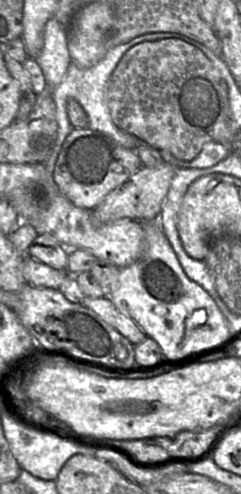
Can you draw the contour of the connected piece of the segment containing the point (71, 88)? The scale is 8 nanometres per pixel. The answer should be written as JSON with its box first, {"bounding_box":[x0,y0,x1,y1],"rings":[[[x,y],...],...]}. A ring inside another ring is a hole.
{"bounding_box":[36,18,131,146],"rings":[[[51,18],[45,25],[45,28],[44,28],[44,35],[43,35],[43,47],[42,47],[42,50],[40,51],[39,55],[36,57],[36,62],[38,63],[38,65],[40,66],[43,74],[44,74],[44,77],[45,77],[45,80],[46,80],[46,84],[47,86],[49,87],[52,87],[51,89],[51,93],[52,93],[52,96],[53,96],[53,99],[55,100],[55,106],[62,106],[62,107],[65,107],[65,113],[67,115],[67,119],[69,121],[69,118],[68,118],[68,114],[67,114],[67,101],[70,99],[70,98],[73,98],[74,100],[76,100],[80,106],[83,108],[83,110],[85,111],[85,113],[87,114],[87,117],[88,117],[88,128],[89,129],[92,129],[92,130],[96,130],[96,131],[99,131],[99,132],[103,132],[109,136],[111,136],[113,139],[115,139],[118,143],[120,143],[121,145],[123,146],[129,146],[131,145],[129,141],[129,137],[127,135],[127,132],[121,130],[120,128],[118,128],[115,123],[112,121],[111,119],[111,116],[110,116],[110,113],[109,113],[109,110],[108,110],[108,107],[107,107],[107,104],[106,104],[106,98],[105,98],[105,92],[106,92],[106,83],[108,81],[108,79],[110,78],[110,76],[112,75],[112,73],[114,72],[115,68],[117,67],[118,63],[120,62],[120,60],[123,58],[123,56],[130,50],[131,48],[127,48],[126,46],[126,43],[125,44],[121,44],[121,45],[118,45],[116,47],[113,47],[112,49],[110,49],[105,57],[99,61],[96,65],[90,67],[90,68],[87,68],[87,69],[83,69],[83,68],[80,68],[78,67],[76,64],[74,64],[73,62],[71,62],[71,58],[70,58],[70,54],[69,54],[69,50],[68,50],[68,45],[67,45],[67,34],[66,34],[66,28],[64,28],[57,20],[55,20],[54,18]]]}

